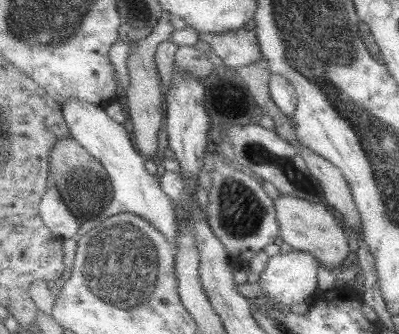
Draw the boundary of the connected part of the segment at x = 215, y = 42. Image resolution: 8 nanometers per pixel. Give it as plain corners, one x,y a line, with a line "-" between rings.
232,29
228,33
201,33
199,37
202,42
210,45
211,50
216,53
230,67
243,67
264,59
258,36
244,29

